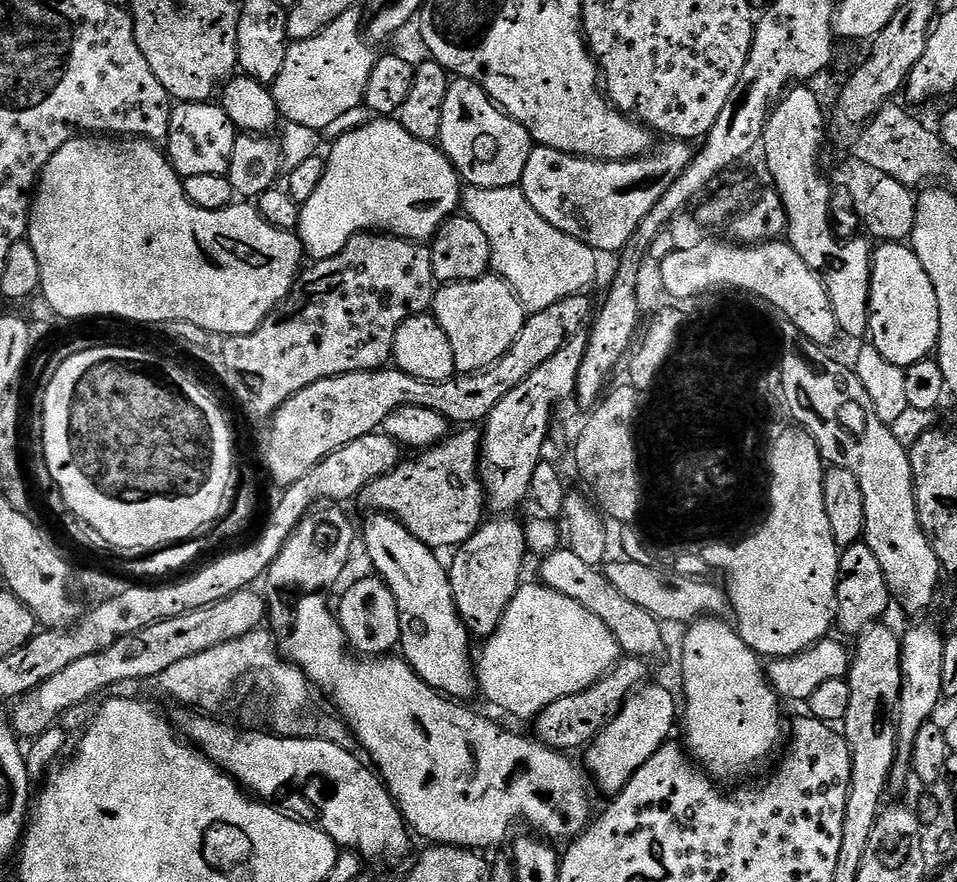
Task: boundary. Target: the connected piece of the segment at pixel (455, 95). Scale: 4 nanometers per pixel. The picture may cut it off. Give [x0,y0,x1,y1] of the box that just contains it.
[438,79,534,188]

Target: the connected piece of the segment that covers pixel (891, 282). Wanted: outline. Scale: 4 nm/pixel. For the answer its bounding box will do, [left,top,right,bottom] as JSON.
[869,242,940,369]

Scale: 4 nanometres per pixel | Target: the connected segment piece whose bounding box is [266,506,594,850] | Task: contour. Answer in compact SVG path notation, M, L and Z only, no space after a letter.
M320 506L309 512L282 548L282 554L268 568L266 576L272 589L266 592L266 620L276 637L280 655L301 668L317 689L325 688L332 695L337 710L344 715L343 723L368 751L367 759L378 769L408 828L417 837L428 840L424 842L469 850L492 848L513 835L512 820L520 819L532 827L529 829L533 833L552 842L568 842L579 836L593 819L594 811L592 796L588 793L589 777L576 769L571 755L555 752L531 735L507 732L494 721L471 712L463 703L423 684L416 671L399 655L357 658L350 651L337 613L328 609L328 600L320 593L343 574L352 556L352 543L358 540L357 529L356 532L352 529L344 511L340 506Z

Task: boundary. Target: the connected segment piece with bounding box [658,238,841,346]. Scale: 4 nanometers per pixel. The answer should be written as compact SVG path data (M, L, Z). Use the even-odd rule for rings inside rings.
M787 239L766 240L763 244L749 244L747 246L739 242L724 240L700 240L689 248L677 247L675 252L659 261L660 284L676 300L692 302L699 296L715 293L717 290L739 290L747 292L749 296L757 296L765 305L780 308L779 315L789 319L793 326L806 338L810 338L815 344L829 346L841 335L838 322L834 318L834 310L830 302L830 294L822 282L822 278L794 250Z

